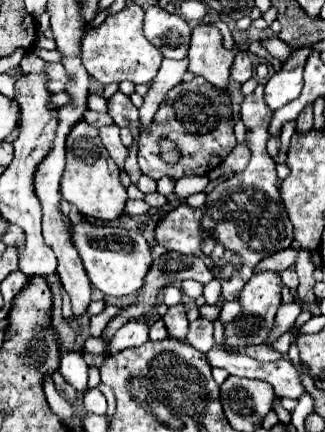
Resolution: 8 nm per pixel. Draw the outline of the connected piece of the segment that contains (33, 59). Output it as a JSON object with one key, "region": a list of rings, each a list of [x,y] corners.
{"region":[[[26,53],[22,59],[22,69],[24,73],[28,71],[40,71],[40,67],[44,67],[44,61],[40,57],[36,57],[34,53]]]}

